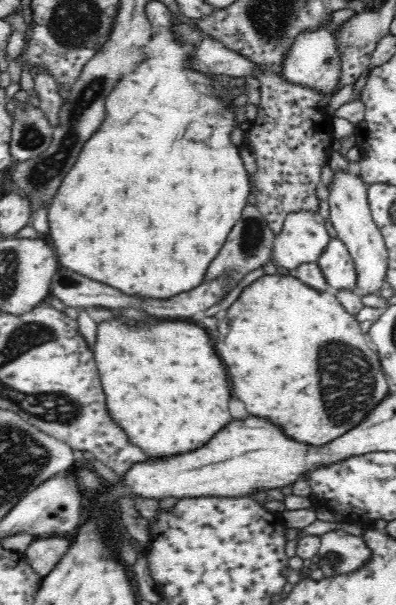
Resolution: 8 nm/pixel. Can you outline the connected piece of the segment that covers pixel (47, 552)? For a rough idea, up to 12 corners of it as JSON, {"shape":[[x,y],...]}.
{"shape":[[62,535],[37,537],[23,555],[43,578],[67,547]]}

